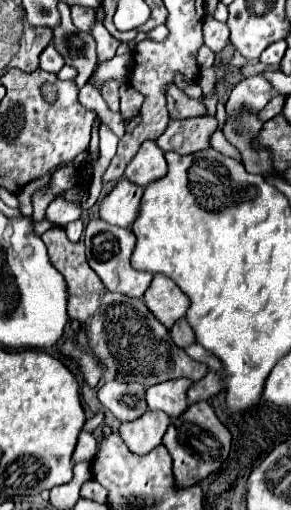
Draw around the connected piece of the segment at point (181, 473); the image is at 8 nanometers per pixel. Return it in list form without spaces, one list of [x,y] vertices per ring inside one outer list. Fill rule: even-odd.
[[[196,402],[180,418],[172,420],[164,436],[164,446],[168,448],[174,462],[172,468],[174,468],[176,488],[188,488],[192,484],[202,482],[212,472],[220,470],[220,466],[228,460],[232,448],[232,434],[214,414],[214,408],[208,402]]]

